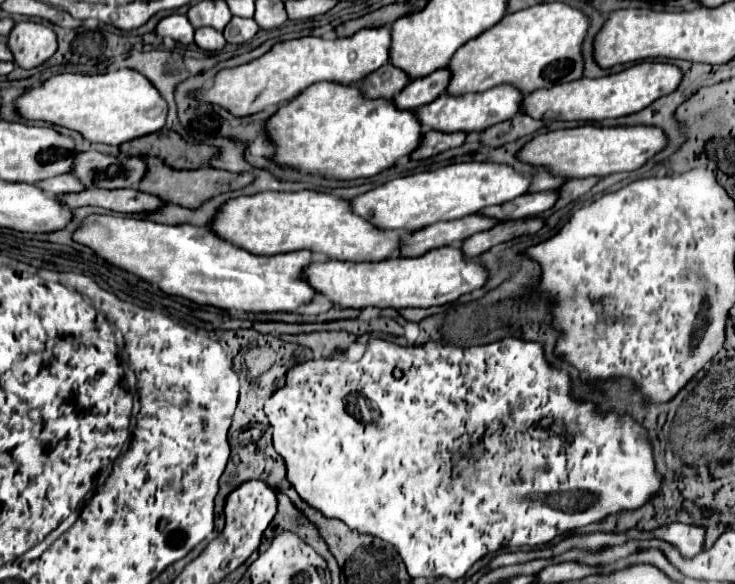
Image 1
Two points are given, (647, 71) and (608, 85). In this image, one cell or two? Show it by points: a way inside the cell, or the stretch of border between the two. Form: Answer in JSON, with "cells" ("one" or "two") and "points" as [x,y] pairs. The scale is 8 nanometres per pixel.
{"cells":"one","points":[[627,78]]}

